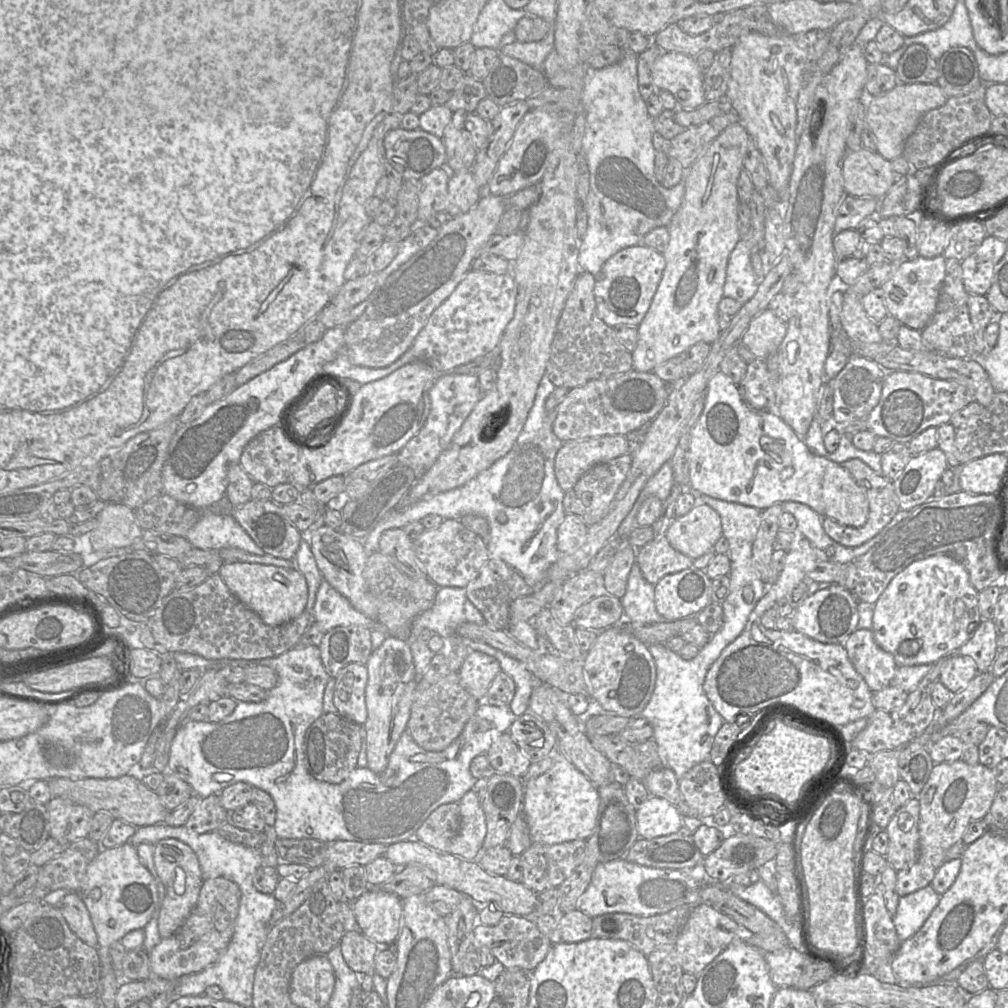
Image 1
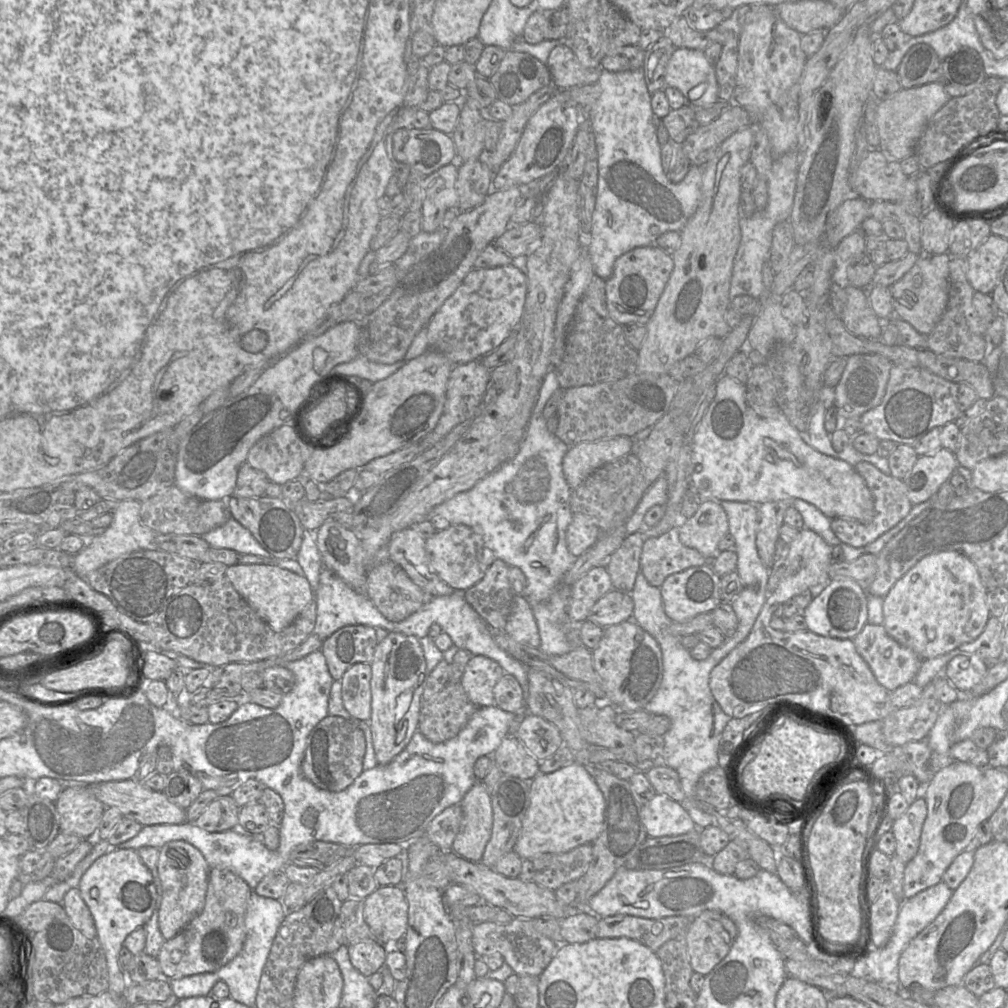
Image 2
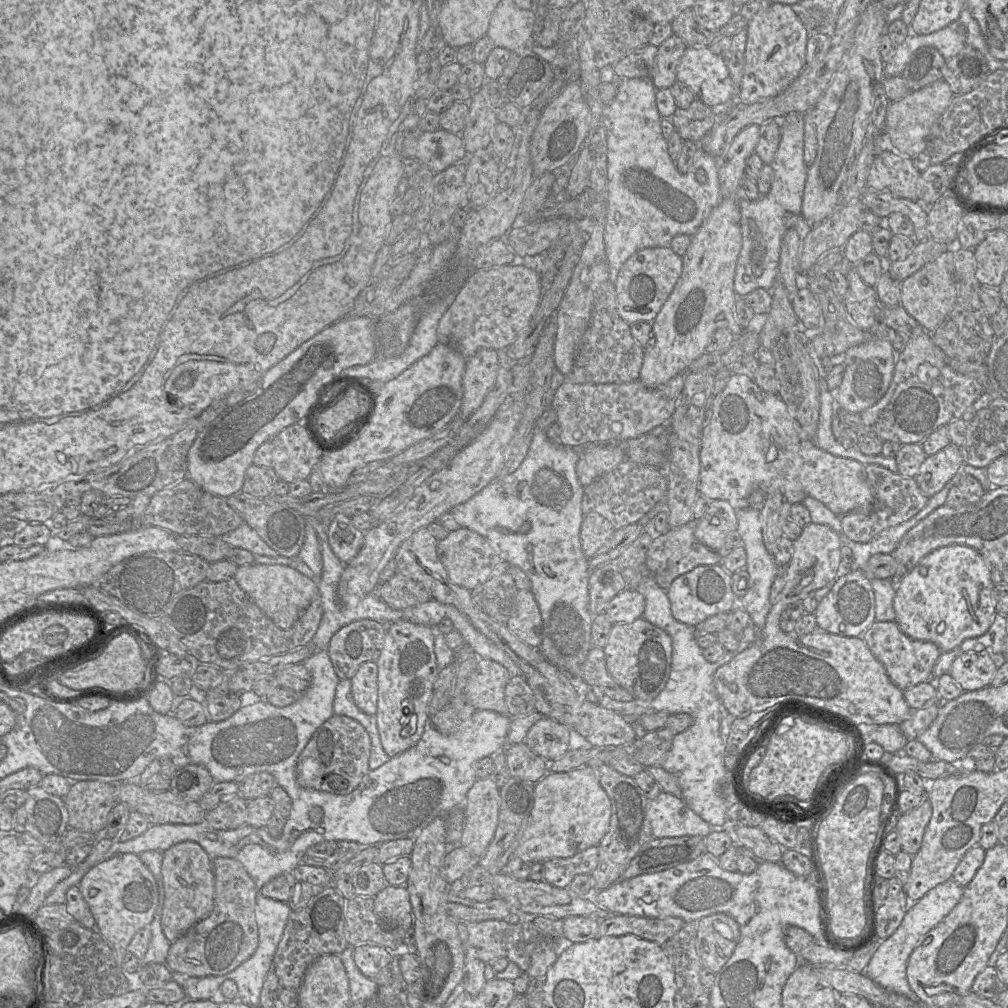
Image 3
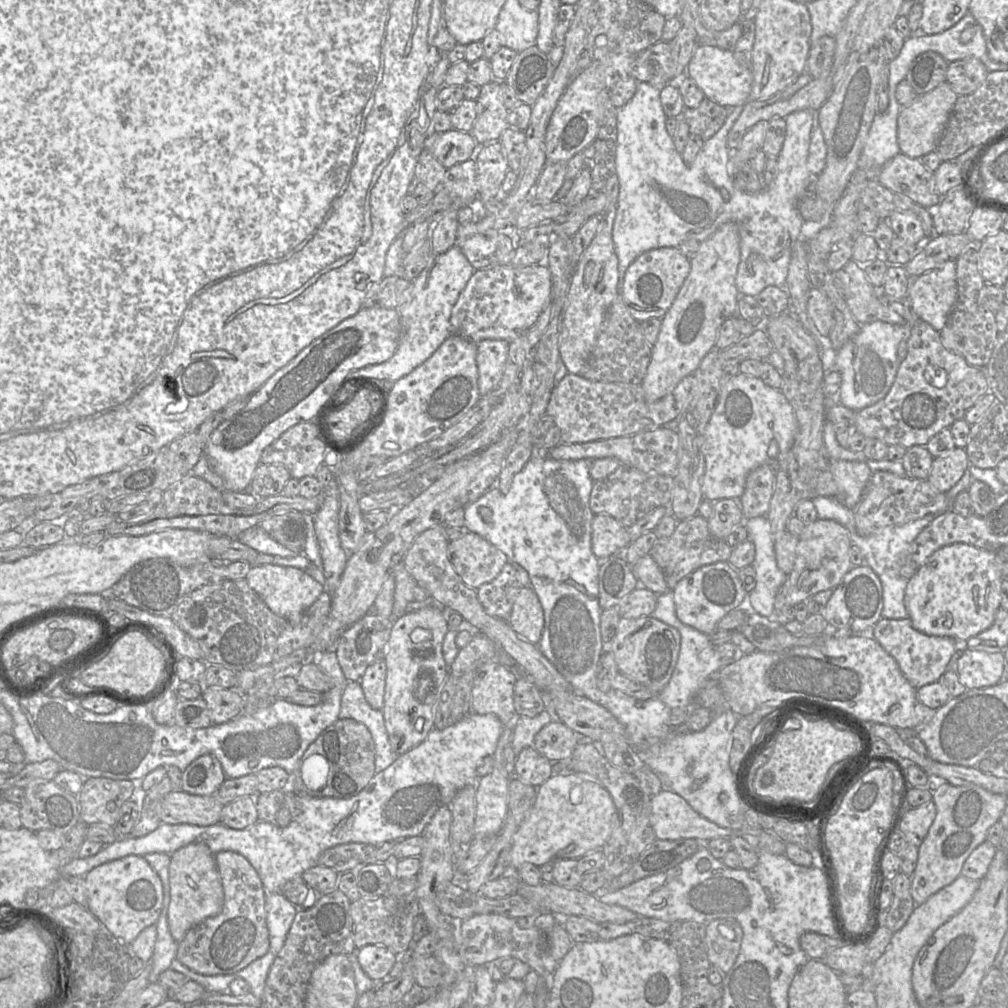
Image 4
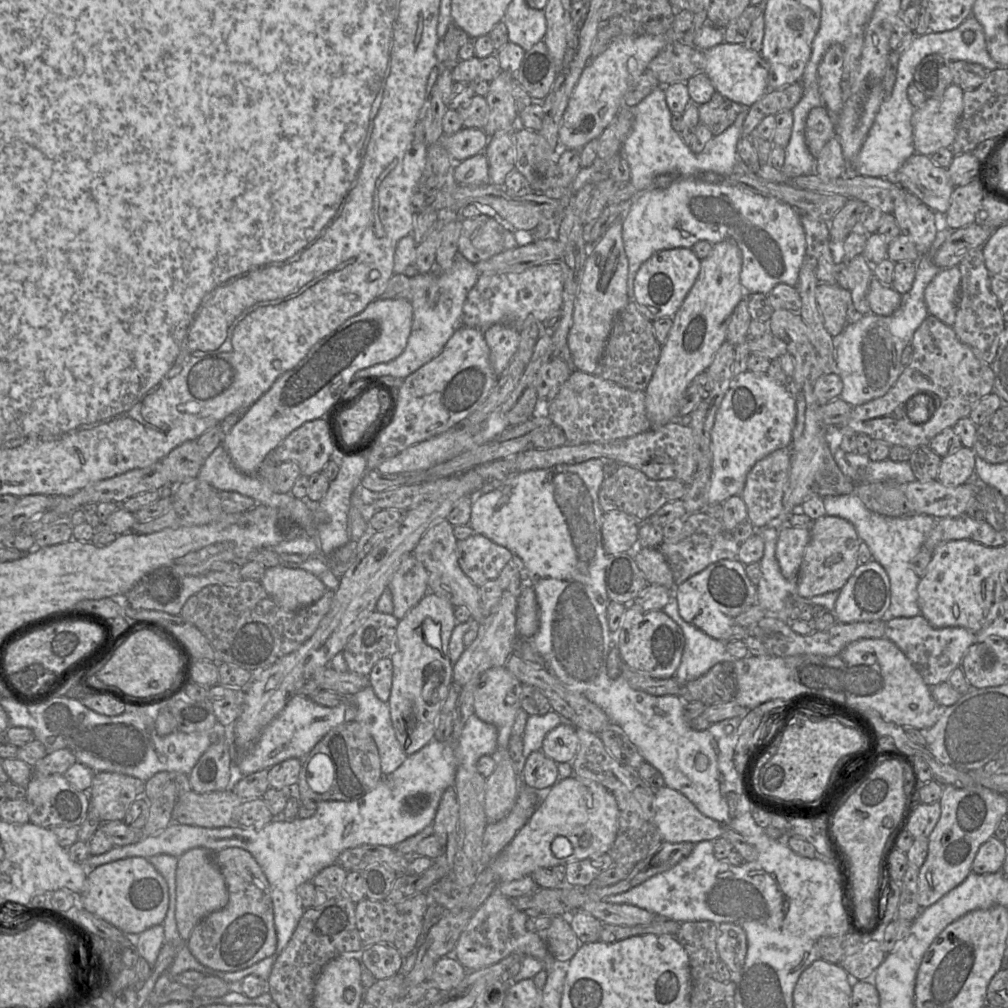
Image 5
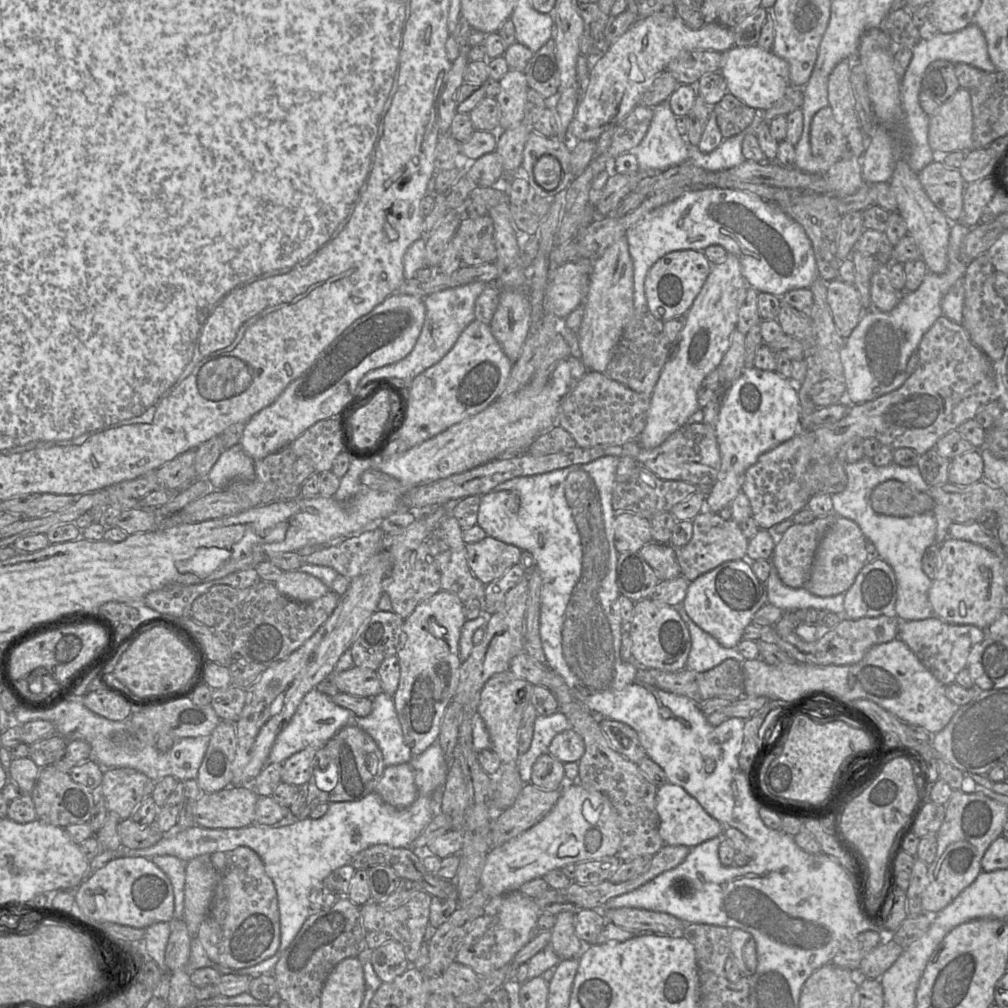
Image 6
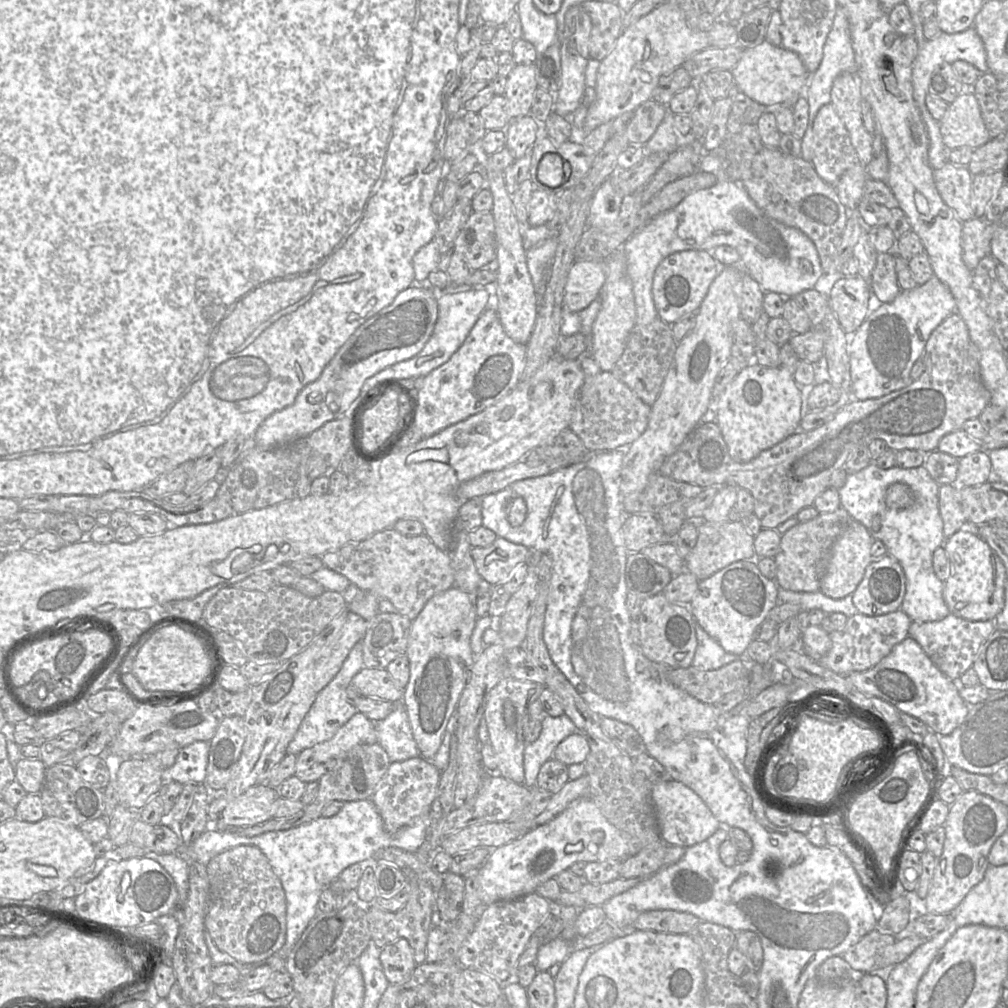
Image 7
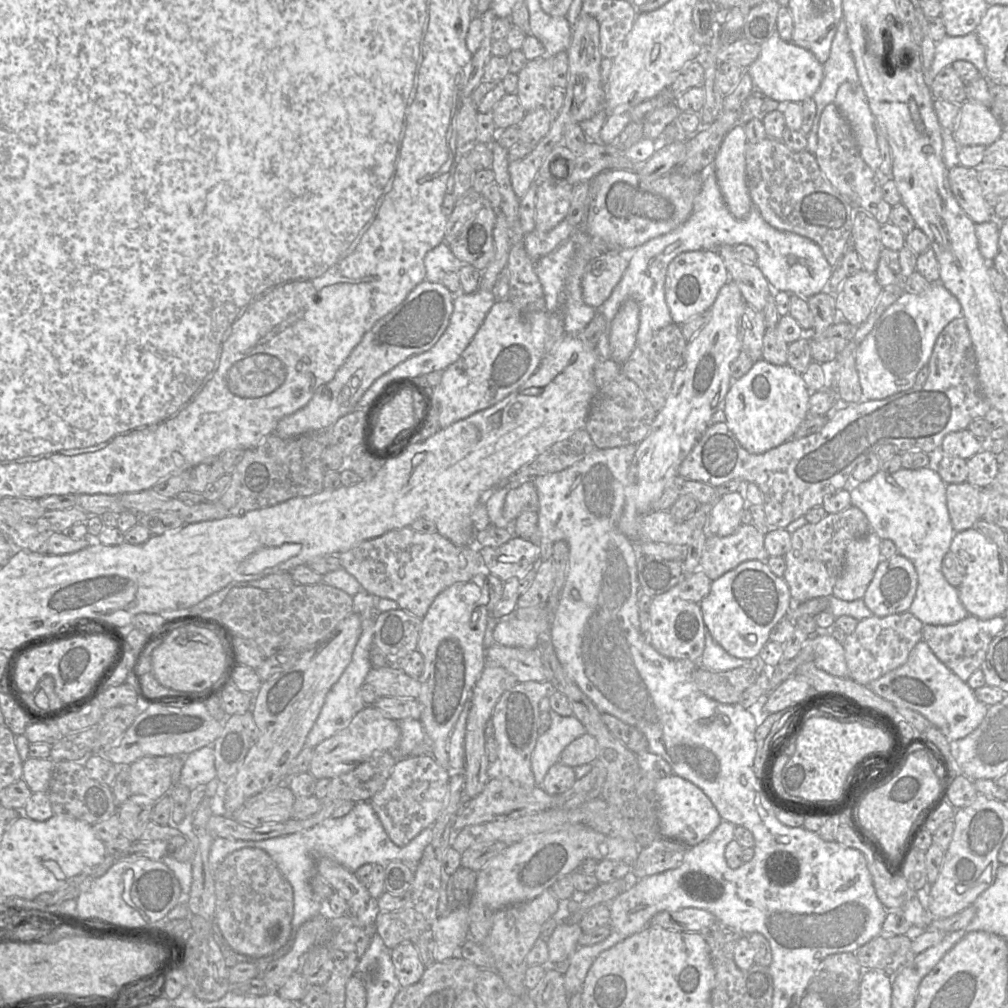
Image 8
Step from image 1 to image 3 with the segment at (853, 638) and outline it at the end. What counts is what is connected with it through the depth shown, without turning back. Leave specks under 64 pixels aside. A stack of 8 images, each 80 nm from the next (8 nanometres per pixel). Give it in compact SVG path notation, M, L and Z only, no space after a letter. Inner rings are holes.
M874 621L861 637L875 658L883 664L890 680L901 691L930 681L934 665L942 654L942 651L934 643L914 640L905 635L896 621Z

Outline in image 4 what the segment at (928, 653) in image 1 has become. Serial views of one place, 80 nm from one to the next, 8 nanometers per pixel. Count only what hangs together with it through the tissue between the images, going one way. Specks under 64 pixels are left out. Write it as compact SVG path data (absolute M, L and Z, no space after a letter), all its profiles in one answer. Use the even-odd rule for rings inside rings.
M953 543L936 550L908 580L904 603L913 627L930 636L951 637L959 642L980 634L994 622L1000 608L1002 574L995 553L966 543Z

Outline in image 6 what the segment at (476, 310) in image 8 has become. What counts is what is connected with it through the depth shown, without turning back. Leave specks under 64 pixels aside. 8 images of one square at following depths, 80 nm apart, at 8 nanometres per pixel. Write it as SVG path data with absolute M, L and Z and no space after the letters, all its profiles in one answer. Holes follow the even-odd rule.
M474 282L448 288L424 297L426 318L412 351L391 365L368 372L359 382L357 393L361 393L364 384L371 379L384 377L412 381L419 374L437 364L451 350L462 331L475 320L475 301L486 285L486 283Z

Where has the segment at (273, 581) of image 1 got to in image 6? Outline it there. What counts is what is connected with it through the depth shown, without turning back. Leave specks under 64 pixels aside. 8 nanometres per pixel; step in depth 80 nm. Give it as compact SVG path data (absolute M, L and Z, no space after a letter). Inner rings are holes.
M283 571L274 583L283 595L299 601L311 602L330 591L320 579L301 571Z

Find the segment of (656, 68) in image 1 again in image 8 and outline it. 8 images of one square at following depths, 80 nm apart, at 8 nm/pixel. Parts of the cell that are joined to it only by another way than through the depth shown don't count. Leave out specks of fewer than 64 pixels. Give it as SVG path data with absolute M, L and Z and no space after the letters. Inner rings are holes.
M777 32L760 45L757 59L745 68L752 79L755 91L779 102L803 102L812 98L823 77L823 64L808 50L792 42L783 41Z

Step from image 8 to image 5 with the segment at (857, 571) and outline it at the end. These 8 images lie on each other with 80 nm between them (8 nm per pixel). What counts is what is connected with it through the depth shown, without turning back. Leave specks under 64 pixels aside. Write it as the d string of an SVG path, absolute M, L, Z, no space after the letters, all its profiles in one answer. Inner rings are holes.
M825 515L814 520L810 528L810 541L805 548L796 577L799 596L810 598L832 591L839 591L859 566L857 551L863 543L855 527L847 520Z

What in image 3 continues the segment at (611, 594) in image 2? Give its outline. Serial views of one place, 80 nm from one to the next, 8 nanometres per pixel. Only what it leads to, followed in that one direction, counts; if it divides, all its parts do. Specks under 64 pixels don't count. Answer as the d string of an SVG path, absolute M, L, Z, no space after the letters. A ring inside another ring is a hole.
M625 589L607 604L603 613L614 625L633 622L642 617L644 609L644 596L637 589Z

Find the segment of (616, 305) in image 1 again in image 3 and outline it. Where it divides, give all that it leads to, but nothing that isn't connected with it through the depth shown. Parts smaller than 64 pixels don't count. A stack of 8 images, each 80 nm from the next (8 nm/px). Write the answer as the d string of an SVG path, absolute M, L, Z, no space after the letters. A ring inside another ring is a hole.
M647 247L638 250L621 266L614 289L621 318L628 324L652 322L672 292L682 273L682 257L670 247Z

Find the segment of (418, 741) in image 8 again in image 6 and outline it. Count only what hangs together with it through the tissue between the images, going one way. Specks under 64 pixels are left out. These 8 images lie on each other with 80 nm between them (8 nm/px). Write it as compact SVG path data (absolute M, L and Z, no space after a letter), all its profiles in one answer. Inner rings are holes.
M381 692L372 698L372 711L368 716L352 716L348 724L357 725L372 737L382 752L386 767L409 763L414 757L404 740L393 697L390 697L386 693Z

